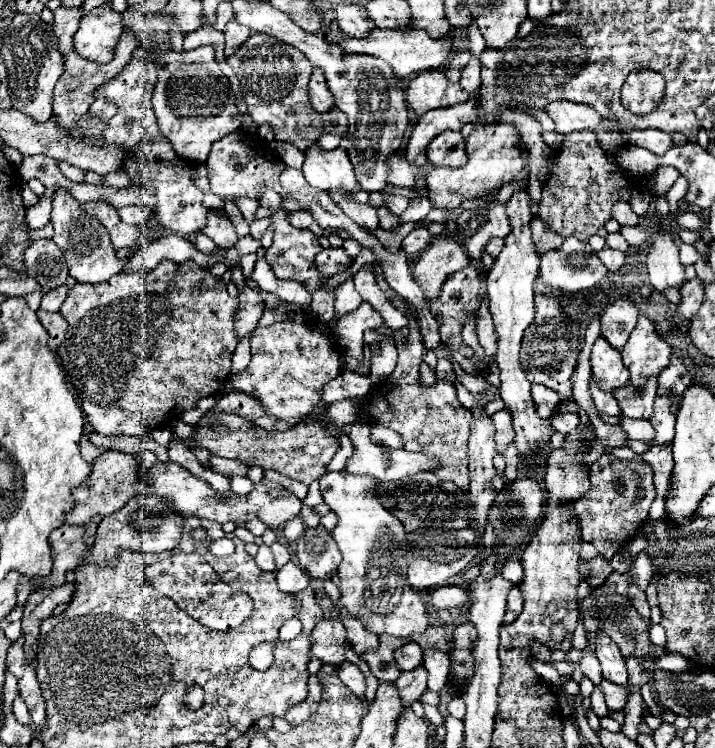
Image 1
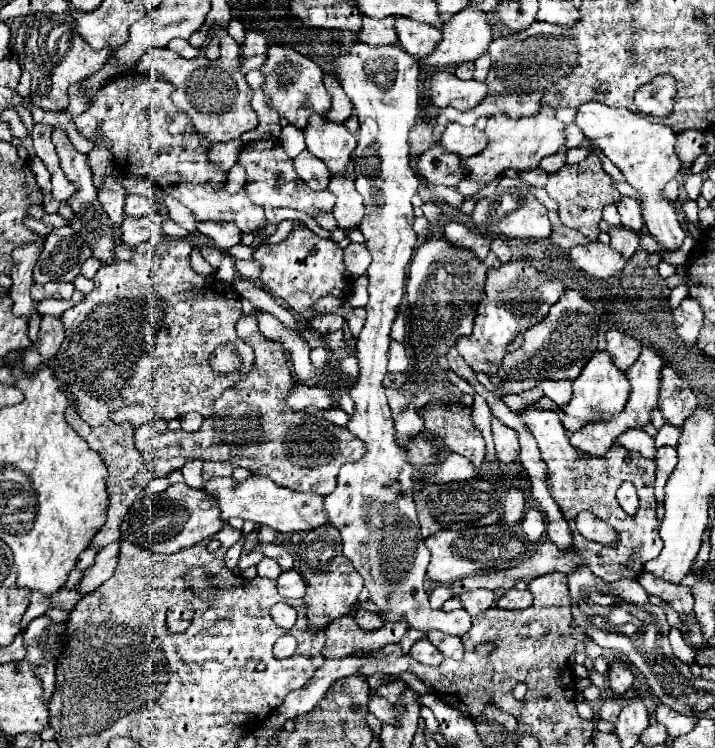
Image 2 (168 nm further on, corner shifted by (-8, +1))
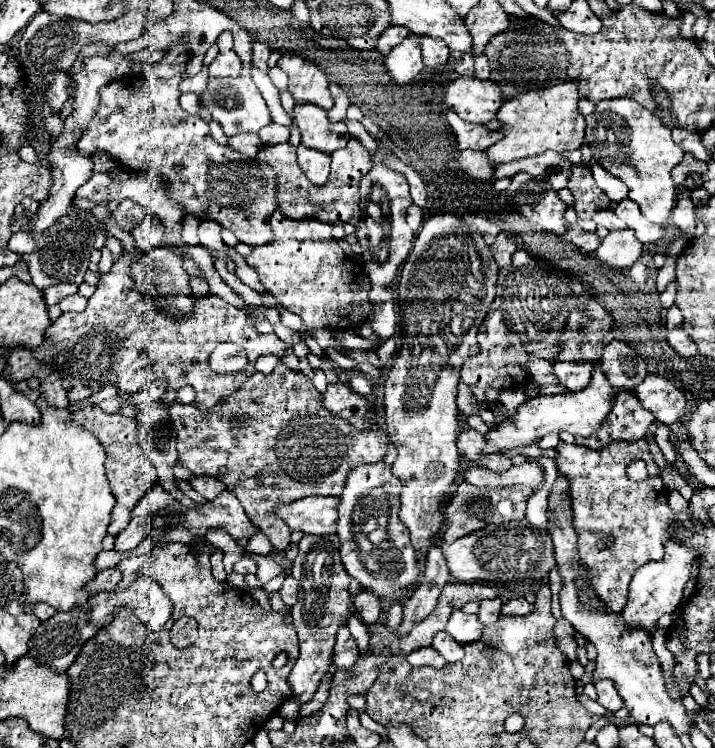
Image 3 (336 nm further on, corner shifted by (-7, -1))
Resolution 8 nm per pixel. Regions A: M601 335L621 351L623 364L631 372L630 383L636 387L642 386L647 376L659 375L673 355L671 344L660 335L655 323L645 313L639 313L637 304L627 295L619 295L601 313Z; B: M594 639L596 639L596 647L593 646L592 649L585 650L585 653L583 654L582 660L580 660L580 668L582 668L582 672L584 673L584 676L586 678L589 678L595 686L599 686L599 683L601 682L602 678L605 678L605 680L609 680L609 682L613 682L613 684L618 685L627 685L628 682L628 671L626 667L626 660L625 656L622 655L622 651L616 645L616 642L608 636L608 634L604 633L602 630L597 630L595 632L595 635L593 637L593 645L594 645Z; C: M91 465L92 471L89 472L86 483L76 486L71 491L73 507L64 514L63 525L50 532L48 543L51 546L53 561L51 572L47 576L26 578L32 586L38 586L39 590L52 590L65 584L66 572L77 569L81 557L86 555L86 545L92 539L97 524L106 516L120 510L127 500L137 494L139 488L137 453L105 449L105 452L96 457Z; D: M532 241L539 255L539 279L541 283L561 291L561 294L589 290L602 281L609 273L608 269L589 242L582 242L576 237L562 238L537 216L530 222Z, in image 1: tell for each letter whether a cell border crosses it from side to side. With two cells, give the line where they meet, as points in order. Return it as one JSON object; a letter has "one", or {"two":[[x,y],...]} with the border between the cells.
{"A":{"two":[[639,313],[635,326],[629,333],[621,351]]},"B":{"two":[[592,649],[599,662],[603,677]]},"C":{"two":[[100,520],[96,518],[82,525],[63,525]]},"D":{"two":[[564,239],[557,247],[543,251],[539,255]]}}

